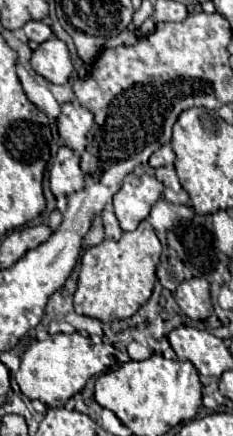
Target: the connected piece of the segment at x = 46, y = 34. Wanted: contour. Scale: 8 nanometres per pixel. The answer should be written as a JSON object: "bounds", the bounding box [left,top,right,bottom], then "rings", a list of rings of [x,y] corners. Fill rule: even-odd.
{"bounds":[23,21,53,43],"rings":[[[29,21],[23,27],[23,31],[25,31],[25,35],[27,35],[29,41],[37,41],[37,43],[43,43],[43,41],[47,41],[47,39],[53,37],[51,27],[47,23],[43,23],[43,21]]]}

